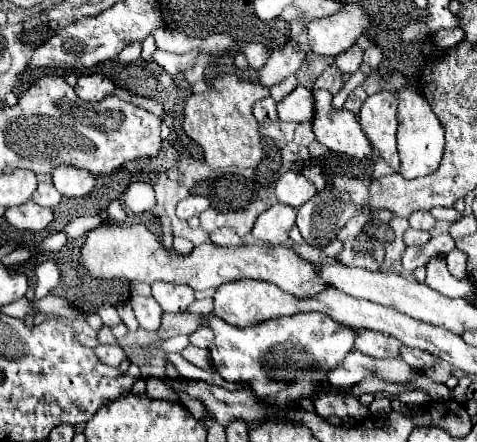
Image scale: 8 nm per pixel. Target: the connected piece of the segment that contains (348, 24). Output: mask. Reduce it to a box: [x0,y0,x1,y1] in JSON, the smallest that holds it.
[306,4,370,56]

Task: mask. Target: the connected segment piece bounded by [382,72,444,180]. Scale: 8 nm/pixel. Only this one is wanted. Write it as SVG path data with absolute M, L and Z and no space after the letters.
M396 72L382 82L384 90L398 92L398 154L400 154L400 170L398 174L404 180L414 180L432 174L442 160L444 152L444 128L440 120L430 110L426 98L418 92L418 88L408 86L408 82Z

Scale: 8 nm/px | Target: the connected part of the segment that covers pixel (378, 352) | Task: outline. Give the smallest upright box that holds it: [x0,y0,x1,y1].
[354,330,402,358]

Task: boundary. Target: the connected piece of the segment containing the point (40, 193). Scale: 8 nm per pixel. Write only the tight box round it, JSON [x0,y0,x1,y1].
[32,182,62,208]

